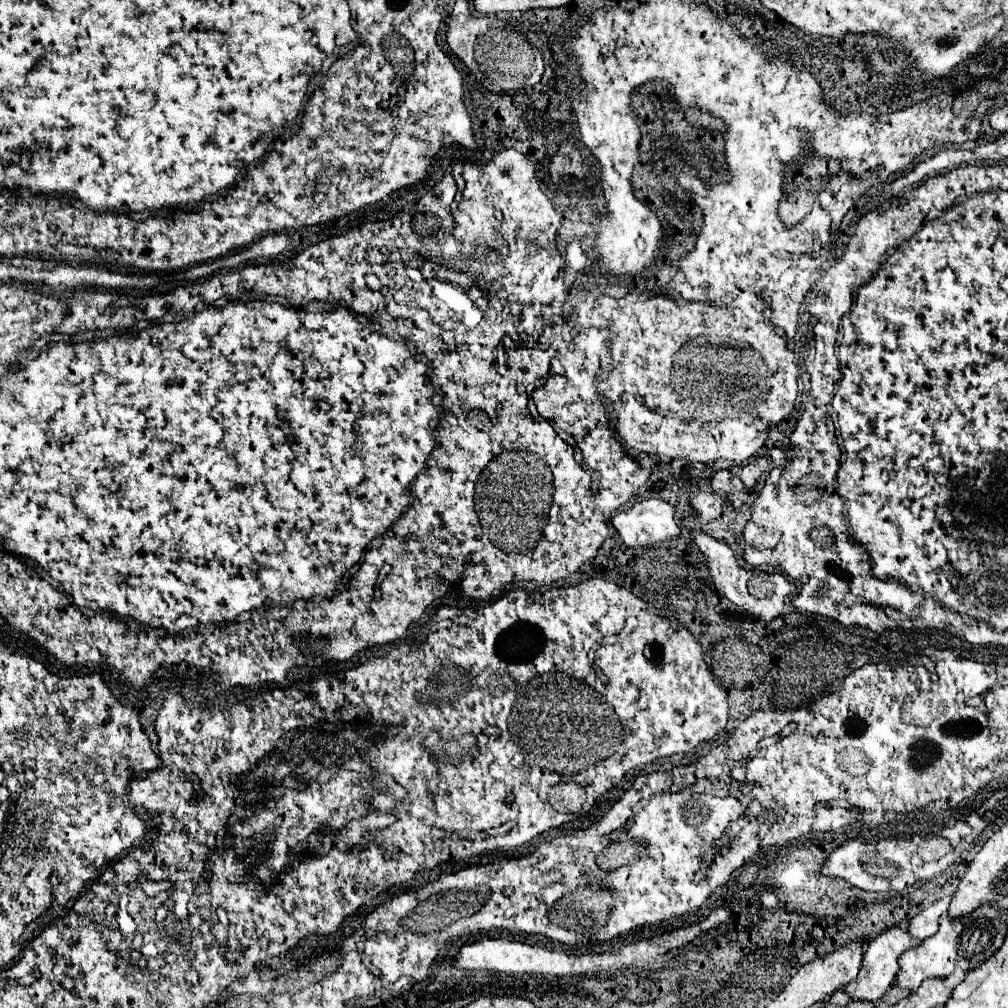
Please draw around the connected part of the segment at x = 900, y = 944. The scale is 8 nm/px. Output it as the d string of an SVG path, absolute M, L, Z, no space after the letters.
M895 926L889 928L887 932L879 934L877 938L873 938L867 946L867 952L863 956L863 966L859 970L859 978L855 978L855 982L851 982L851 986L845 986L843 990L851 996L851 1000L861 1000L861 1002L877 1002L883 998L883 994L889 990L889 986L895 980L895 974L899 970L899 956L907 950L911 950L911 946L919 946L919 940L911 938L907 934L907 930Z

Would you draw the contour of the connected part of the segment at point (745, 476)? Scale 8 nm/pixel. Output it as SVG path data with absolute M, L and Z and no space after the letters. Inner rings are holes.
M743 464L743 466L733 466L731 468L731 472L733 474L737 474L749 488L755 484L755 480L759 478L759 468L757 466L753 466L753 464Z

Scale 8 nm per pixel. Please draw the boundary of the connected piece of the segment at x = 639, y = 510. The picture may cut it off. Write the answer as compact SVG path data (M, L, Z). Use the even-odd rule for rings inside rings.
M651 498L615 514L611 518L611 524L617 528L623 544L627 544L629 548L645 548L679 536L679 520L685 516L687 512L677 510L669 502Z

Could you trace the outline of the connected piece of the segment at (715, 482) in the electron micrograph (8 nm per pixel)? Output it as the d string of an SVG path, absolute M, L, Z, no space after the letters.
M719 470L711 480L711 488L717 494L731 494L731 492L743 492L745 484L737 476L733 476L729 470Z

